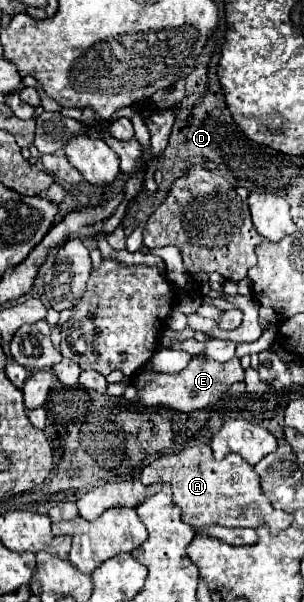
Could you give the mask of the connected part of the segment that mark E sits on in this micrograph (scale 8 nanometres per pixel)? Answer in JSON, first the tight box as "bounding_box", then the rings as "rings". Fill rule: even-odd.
{"bounding_box":[129,354,243,412],"rings":[[[201,354],[201,356],[193,356],[191,362],[187,364],[187,368],[177,374],[161,374],[161,372],[155,372],[151,368],[151,364],[145,364],[129,380],[139,390],[139,404],[141,406],[145,406],[145,408],[167,406],[167,408],[173,408],[179,412],[193,412],[199,408],[207,408],[209,404],[215,404],[231,384],[241,382],[243,368],[239,364],[239,358],[231,358],[229,362],[221,364],[221,362],[215,362],[213,358]]]}

